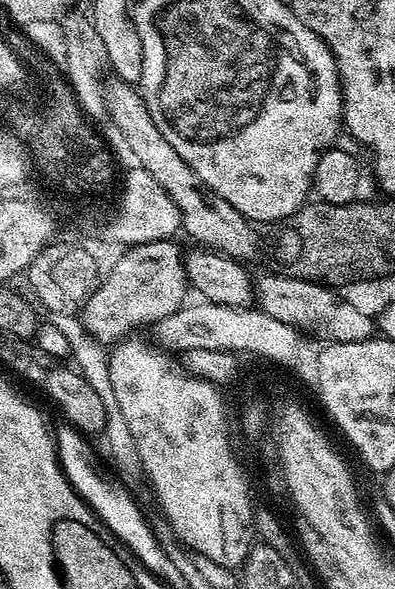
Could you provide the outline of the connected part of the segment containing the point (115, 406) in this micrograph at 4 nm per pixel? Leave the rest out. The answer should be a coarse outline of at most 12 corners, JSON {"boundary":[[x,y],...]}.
{"boundary":[[75,314],[49,316],[104,404],[99,455],[126,487],[142,460],[113,390],[109,350]]}

